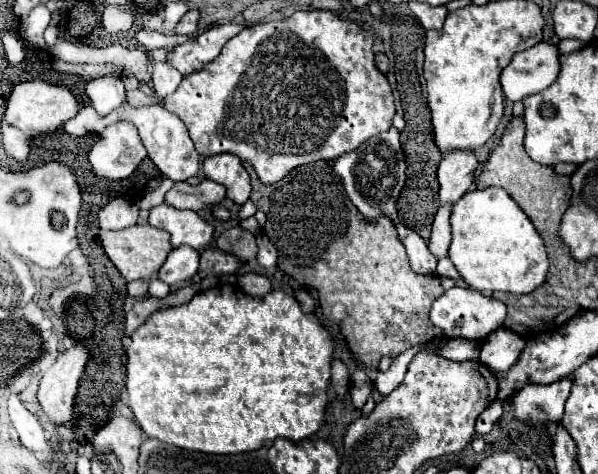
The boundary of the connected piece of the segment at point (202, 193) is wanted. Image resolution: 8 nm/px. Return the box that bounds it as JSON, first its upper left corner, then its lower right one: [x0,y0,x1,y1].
[165,179,225,213]

